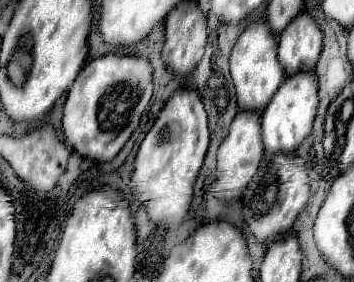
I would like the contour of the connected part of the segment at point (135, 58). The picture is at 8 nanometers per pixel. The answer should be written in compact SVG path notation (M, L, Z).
M102 55L90 59L86 67L78 73L76 81L72 83L66 105L64 105L64 137L66 143L78 151L82 157L96 159L96 161L112 161L118 151L126 145L130 135L140 125L140 117L152 97L152 65L142 55Z

